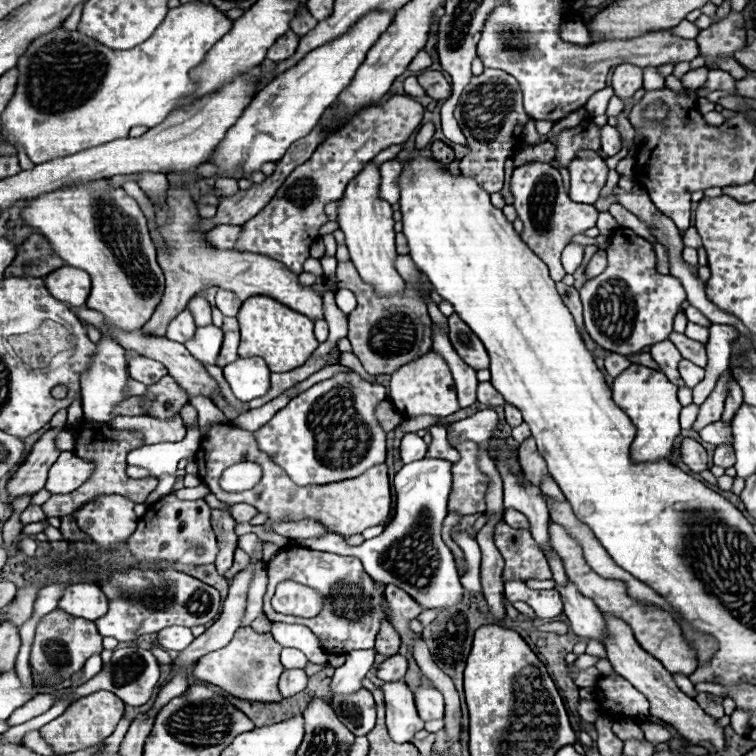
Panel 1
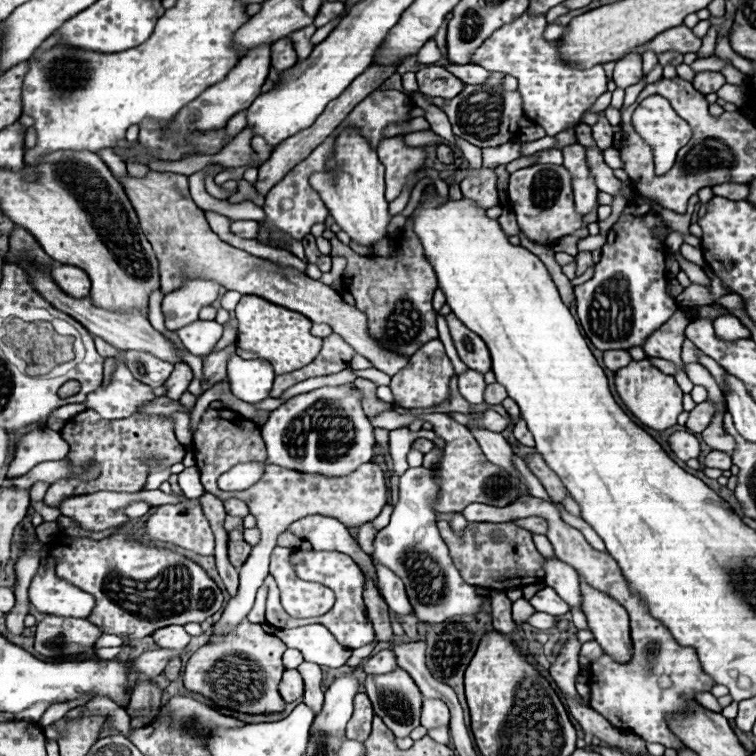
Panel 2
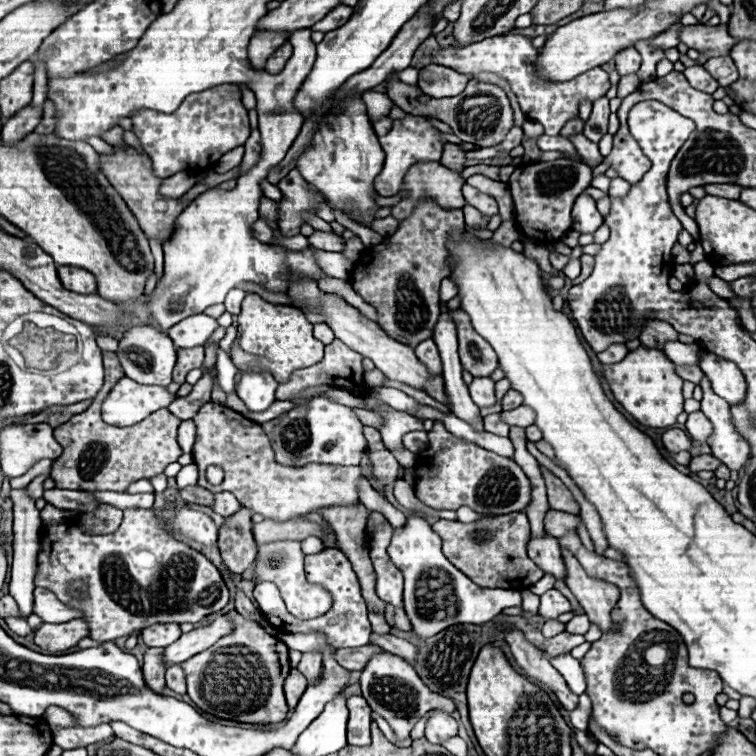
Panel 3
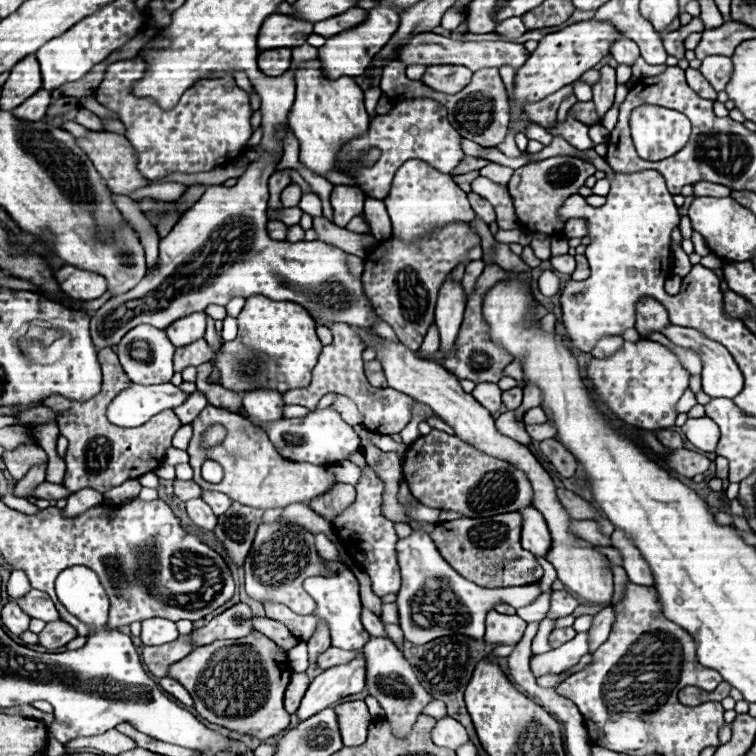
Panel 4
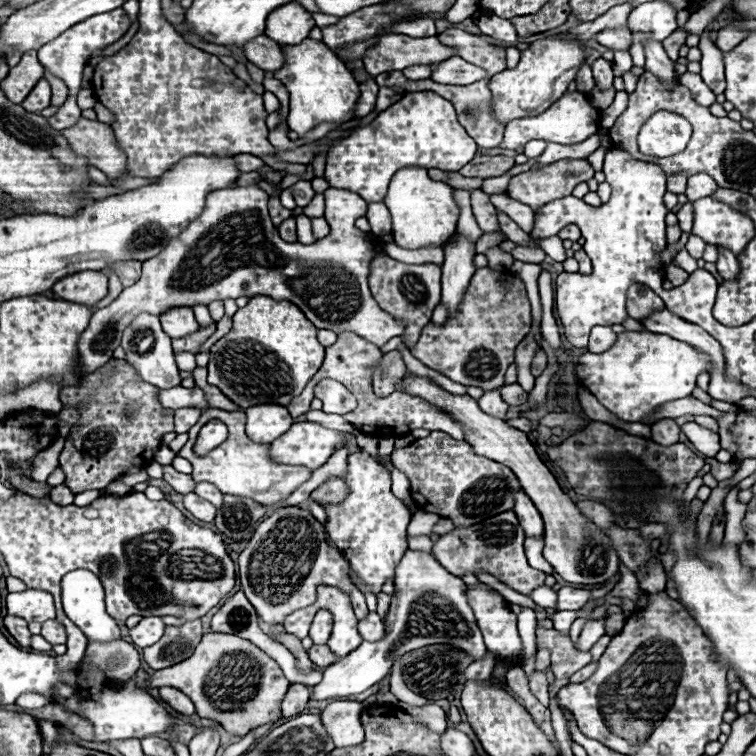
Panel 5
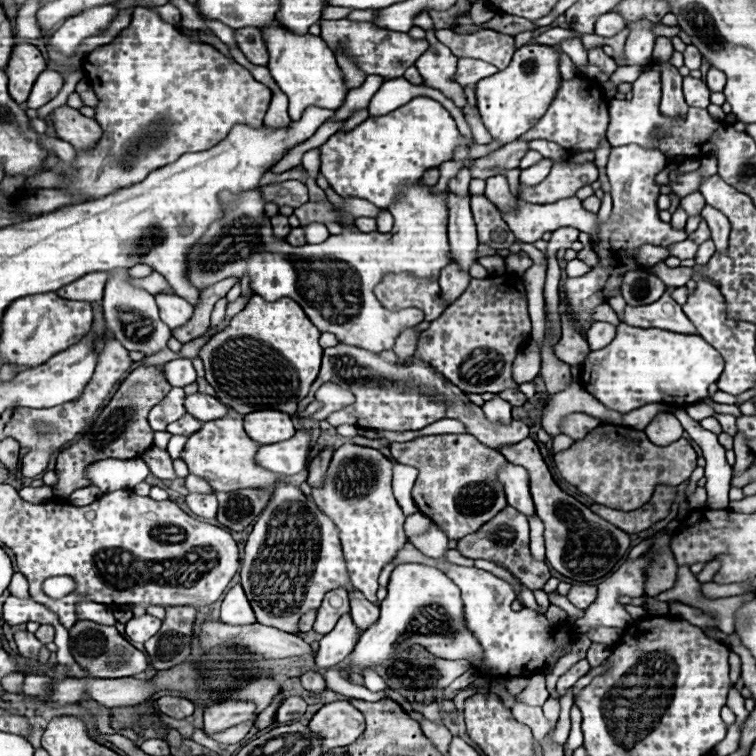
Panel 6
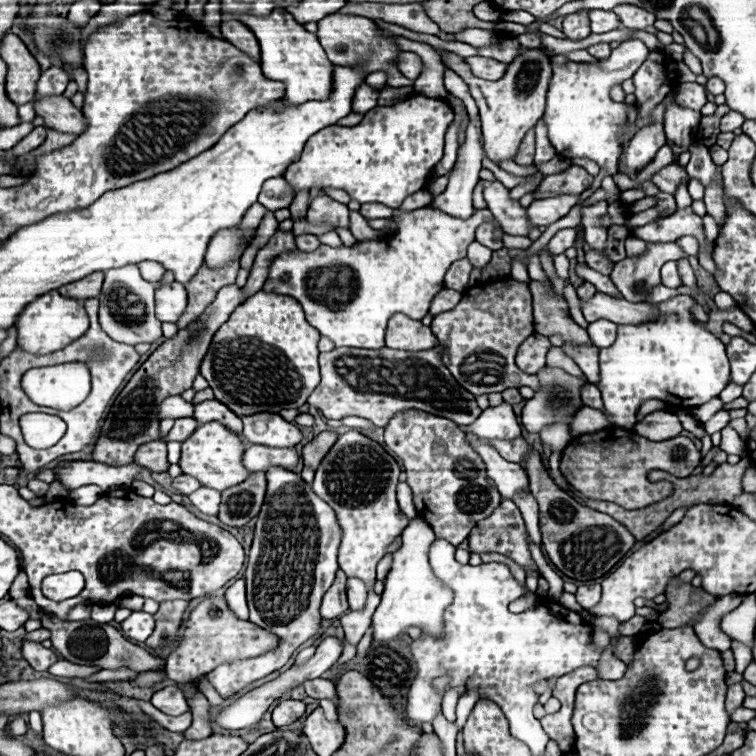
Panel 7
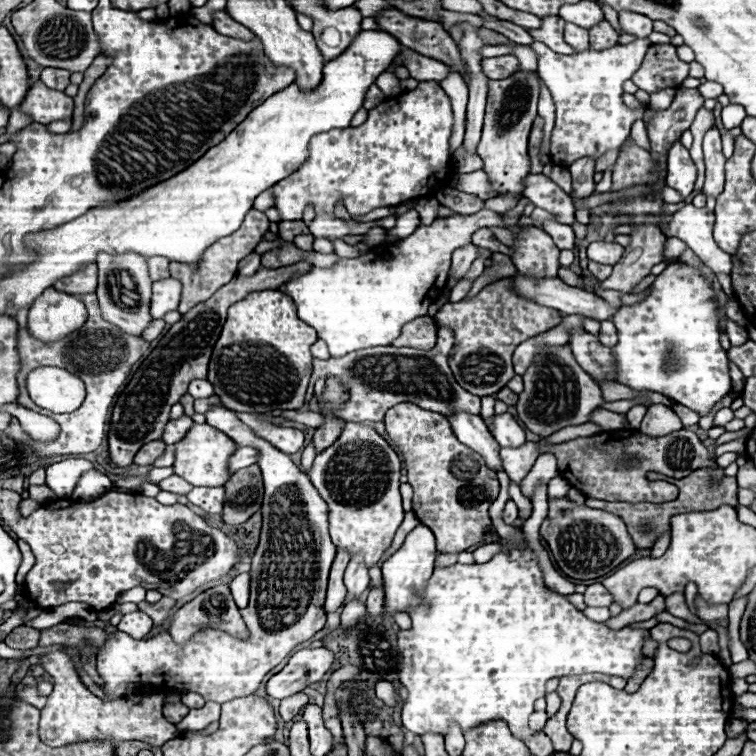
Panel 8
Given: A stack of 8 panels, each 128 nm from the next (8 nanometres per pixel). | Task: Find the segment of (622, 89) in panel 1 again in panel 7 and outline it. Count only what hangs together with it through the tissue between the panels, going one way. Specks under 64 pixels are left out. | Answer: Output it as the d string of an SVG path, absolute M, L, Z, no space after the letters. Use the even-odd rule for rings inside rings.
M590 10L588 12L590 16L590 26L592 26L592 32L596 34L602 34L602 32L610 32L614 28L620 26L620 20L614 12L606 12L606 10Z

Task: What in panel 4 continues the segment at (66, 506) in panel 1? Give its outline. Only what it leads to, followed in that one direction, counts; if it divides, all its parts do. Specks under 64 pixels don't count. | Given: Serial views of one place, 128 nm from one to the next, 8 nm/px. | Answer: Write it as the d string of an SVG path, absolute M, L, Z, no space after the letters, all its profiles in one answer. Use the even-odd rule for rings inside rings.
M102 348L98 352L98 360L104 374L102 390L98 396L86 402L70 402L70 400L62 400L62 396L52 396L50 400L44 400L44 406L50 406L56 412L60 412L58 428L60 434L68 438L68 450L64 456L66 474L62 486L66 486L70 492L78 492L84 488L108 492L110 488L120 486L126 480L156 470L162 464L166 450L172 446L174 432L182 426L172 410L152 416L146 424L138 428L118 428L110 424L106 420L106 408L122 388L130 386L130 378L124 374L118 356L110 348Z

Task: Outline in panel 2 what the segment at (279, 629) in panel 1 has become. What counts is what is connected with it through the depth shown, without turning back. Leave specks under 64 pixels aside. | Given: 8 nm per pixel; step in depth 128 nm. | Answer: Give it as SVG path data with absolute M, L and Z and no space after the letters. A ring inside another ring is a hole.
M320 624L276 630L276 636L288 648L300 650L304 654L304 660L318 666L342 666L352 656L352 650L342 648Z

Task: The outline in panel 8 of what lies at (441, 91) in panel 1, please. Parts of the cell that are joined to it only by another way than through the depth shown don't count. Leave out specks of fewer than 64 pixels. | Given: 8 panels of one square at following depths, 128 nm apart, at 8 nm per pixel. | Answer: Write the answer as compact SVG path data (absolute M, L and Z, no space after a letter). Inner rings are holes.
M510 54L498 58L482 58L482 72L490 80L504 80L514 70L518 70L518 60Z

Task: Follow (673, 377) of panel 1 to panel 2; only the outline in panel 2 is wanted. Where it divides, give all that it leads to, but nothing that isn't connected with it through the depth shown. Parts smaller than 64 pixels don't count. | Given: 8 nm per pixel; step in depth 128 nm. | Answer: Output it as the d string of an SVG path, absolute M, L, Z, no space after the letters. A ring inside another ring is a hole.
M678 310L662 328L658 328L658 332L654 332L646 344L642 346L646 356L654 356L654 358L662 358L662 360L670 360L676 364L676 382L684 392L690 392L694 388L694 384L690 384L688 376L682 372L682 342L684 342L684 328L690 324L690 314L686 310Z

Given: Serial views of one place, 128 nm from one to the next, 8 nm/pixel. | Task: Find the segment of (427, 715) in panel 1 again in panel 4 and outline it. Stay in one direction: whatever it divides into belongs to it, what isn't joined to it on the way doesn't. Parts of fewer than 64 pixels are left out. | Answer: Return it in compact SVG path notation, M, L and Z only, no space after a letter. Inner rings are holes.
M446 716L446 718L442 718L442 720L436 722L436 726L432 730L432 742L436 746L456 750L460 744L468 742L468 734L466 734L464 726L458 720Z

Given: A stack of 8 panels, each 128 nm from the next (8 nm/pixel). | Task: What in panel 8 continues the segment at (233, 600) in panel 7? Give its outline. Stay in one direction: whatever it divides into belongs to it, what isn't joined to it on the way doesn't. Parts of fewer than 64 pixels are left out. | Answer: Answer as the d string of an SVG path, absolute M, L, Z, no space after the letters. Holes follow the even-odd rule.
M238 574L230 582L230 592L232 592L234 602L236 602L238 608L246 608L248 606L248 584L250 584L250 576L248 574Z

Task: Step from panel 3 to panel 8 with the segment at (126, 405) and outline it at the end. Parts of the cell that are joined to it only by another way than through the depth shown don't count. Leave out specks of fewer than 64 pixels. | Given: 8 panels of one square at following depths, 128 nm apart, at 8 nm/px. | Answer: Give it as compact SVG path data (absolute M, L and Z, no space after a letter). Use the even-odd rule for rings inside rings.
M212 406L204 416L206 424L222 430L238 446L252 446L260 452L258 466L262 468L266 486L262 530L250 568L250 604L242 610L250 638L236 642L232 636L208 628L192 636L192 640L180 648L166 632L148 640L134 640L122 632L114 632L96 658L96 670L104 678L104 690L112 698L124 698L128 684L138 692L148 692L148 688L186 688L178 692L198 692L206 700L220 704L250 696L274 666L298 644L320 632L326 622L322 604L328 572L336 558L336 548L328 536L326 502L290 456L278 452L278 448L270 448L266 440L258 440L258 436L236 418L236 412L224 406Z

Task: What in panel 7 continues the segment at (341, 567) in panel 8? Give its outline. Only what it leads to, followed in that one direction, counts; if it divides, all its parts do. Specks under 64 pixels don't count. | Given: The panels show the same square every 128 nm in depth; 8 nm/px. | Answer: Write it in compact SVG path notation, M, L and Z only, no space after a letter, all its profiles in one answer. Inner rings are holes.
M338 570L334 584L330 590L324 594L322 606L320 606L320 616L324 620L334 620L348 612L348 602L346 602L346 576L342 570Z

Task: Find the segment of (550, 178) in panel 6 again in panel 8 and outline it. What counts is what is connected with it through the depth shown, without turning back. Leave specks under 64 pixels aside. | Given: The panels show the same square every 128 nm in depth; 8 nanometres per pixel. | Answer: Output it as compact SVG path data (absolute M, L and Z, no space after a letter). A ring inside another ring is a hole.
M580 158L570 166L572 174L572 194L574 198L586 198L594 194L596 182L592 180L594 176L594 160L592 158Z

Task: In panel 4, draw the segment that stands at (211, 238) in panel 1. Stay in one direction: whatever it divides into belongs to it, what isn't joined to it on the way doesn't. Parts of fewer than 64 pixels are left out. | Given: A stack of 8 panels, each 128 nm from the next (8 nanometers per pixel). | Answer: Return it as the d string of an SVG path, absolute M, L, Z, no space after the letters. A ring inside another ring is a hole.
M270 220L268 226L266 226L268 236L274 238L274 240L286 240L286 228L288 228L286 224L282 224L282 222L274 222L274 220Z

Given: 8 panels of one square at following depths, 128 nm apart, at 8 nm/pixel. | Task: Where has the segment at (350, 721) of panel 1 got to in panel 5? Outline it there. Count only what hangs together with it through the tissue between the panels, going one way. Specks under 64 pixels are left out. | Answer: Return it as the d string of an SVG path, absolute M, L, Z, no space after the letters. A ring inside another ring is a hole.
M336 700L322 710L322 722L326 724L326 732L330 732L336 748L348 748L364 742L360 714L362 702L354 700Z

